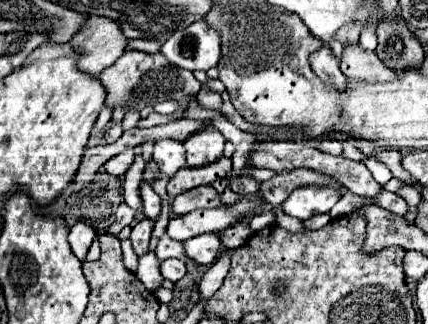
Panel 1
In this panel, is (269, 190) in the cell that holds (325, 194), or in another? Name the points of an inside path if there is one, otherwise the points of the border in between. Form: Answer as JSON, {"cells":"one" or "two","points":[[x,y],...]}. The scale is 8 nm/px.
{"cells":"two","points":[[281,206],[288,198],[288,195],[298,187],[313,184],[335,184]]}

